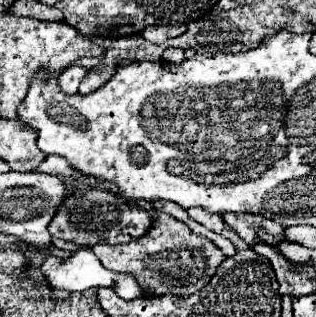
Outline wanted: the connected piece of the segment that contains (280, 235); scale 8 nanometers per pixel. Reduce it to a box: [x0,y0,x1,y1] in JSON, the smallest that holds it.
[222,213,286,247]

